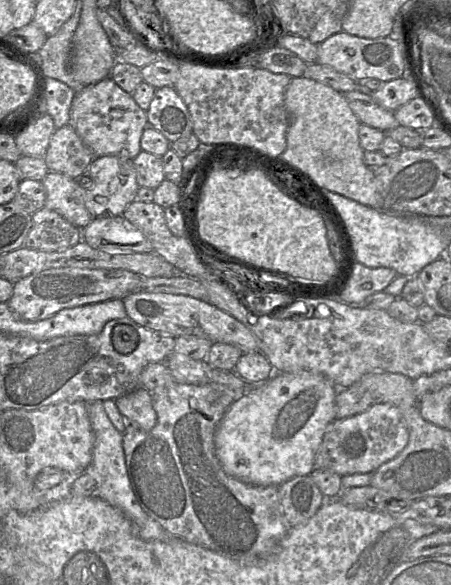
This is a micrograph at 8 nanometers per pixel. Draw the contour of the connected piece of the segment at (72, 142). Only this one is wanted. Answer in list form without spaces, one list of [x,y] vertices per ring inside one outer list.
[[[71,124],[53,133],[44,156],[49,172],[58,172],[79,179],[95,158]]]

